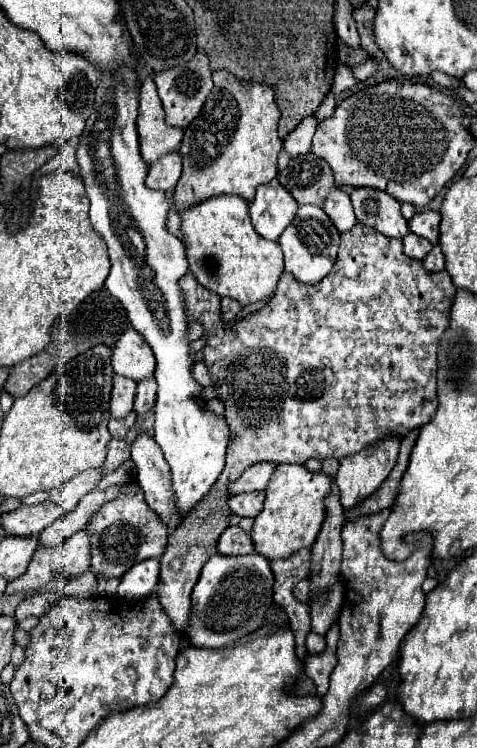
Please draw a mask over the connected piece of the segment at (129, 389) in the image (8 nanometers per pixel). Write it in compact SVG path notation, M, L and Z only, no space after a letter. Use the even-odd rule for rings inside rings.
M114 375L114 389L110 399L110 415L114 419L124 419L132 411L134 393L136 393L136 383L132 379Z

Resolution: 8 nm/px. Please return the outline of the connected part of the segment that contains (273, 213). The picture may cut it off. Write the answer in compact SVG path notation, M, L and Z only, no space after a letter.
M272 179L270 183L258 187L254 201L250 203L252 227L258 235L270 241L278 241L282 231L296 217L298 203L290 199L290 193Z

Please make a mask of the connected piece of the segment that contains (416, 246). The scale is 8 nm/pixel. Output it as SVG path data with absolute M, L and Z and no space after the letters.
M408 233L402 239L402 245L404 245L404 253L408 257L412 257L412 259L418 259L418 261L422 261L428 255L430 247L432 247L430 243L426 243L426 239L422 239L422 237L414 235L414 233Z

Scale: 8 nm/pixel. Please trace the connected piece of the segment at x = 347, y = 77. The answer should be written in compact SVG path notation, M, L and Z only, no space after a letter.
M338 67L338 69L336 69L336 75L334 75L332 93L334 93L334 95L340 95L342 91L350 89L350 87L356 85L356 83L358 83L358 81L356 81L354 75L350 73L350 69L346 69L346 67Z

